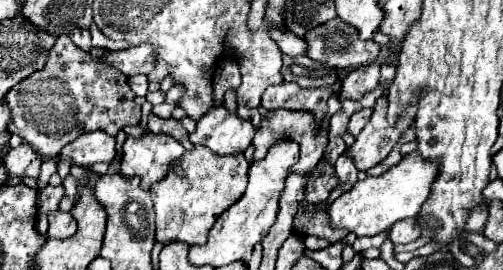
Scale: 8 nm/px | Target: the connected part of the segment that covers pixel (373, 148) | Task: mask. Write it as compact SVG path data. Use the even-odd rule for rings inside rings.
M378 98L376 100L374 114L372 114L370 122L358 134L354 146L350 146L348 152L346 152L346 154L352 154L352 160L356 162L358 170L370 170L372 166L376 166L378 162L382 162L390 154L390 150L400 140L402 132L414 122L416 108L418 106L410 104L404 110L404 116L398 118L398 124L390 126L388 120L386 120L388 98Z

